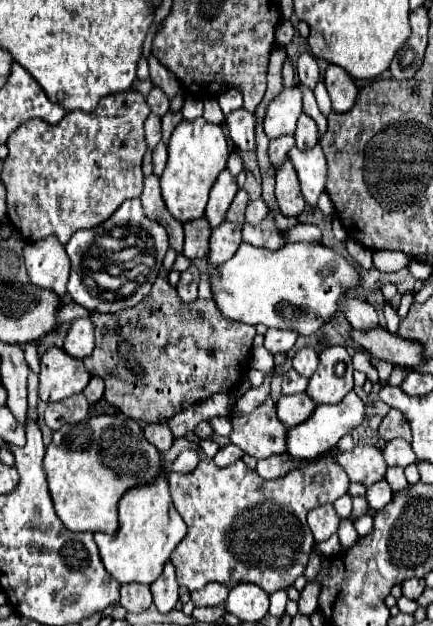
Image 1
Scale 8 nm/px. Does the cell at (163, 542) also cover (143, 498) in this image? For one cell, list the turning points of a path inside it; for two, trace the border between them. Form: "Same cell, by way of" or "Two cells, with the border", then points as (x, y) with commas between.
Same cell, by way of (152, 510)

